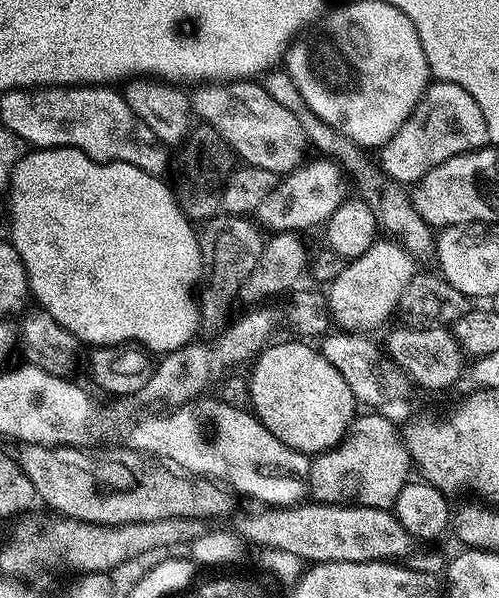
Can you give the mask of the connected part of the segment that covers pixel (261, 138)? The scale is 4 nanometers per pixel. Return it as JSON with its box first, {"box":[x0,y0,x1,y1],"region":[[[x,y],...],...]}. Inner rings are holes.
{"box":[192,78,308,174],"region":[[[247,78],[202,82],[195,88],[198,89],[192,92],[193,115],[212,128],[215,137],[221,143],[223,140],[242,159],[239,161],[243,165],[285,174],[307,159],[308,143],[299,119],[287,107],[280,106],[276,98],[271,98],[261,83]]]}

